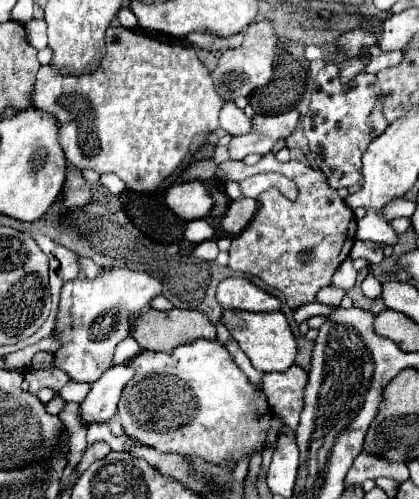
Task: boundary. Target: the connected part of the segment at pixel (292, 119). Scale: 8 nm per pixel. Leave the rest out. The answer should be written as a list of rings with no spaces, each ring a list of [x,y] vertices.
[[[290,110],[276,116],[254,116],[254,134],[236,136],[228,144],[230,158],[246,158],[248,154],[268,154],[278,138],[288,138],[296,128],[298,112]]]

